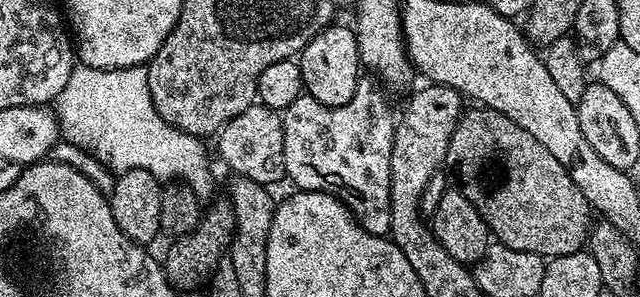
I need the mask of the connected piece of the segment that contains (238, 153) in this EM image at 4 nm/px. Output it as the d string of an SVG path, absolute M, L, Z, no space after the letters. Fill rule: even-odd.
M261 104L244 108L240 116L232 116L216 135L218 154L231 175L256 180L261 186L273 187L273 182L286 178L284 164L284 124L279 111Z

